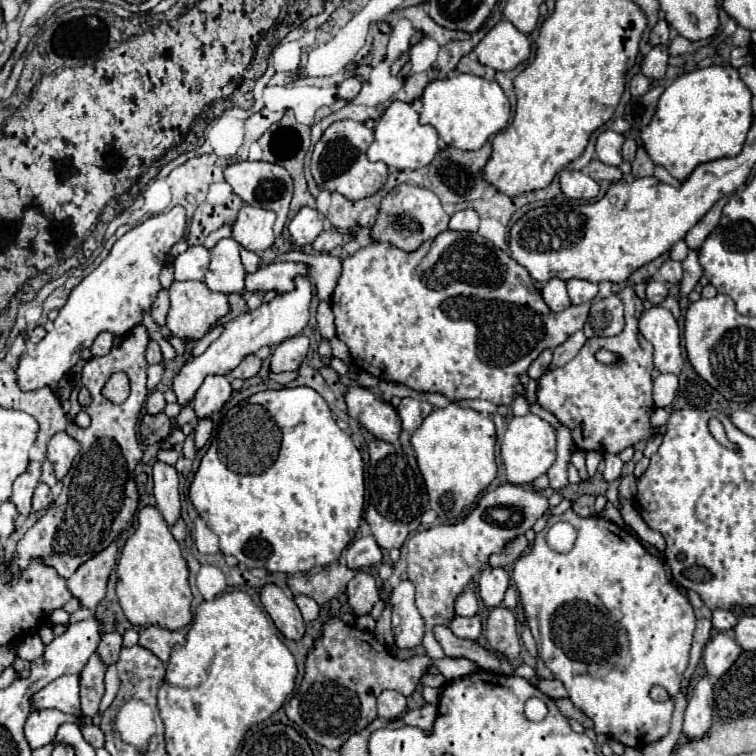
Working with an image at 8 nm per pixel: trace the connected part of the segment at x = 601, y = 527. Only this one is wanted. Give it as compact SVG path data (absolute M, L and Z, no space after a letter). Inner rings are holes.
M568 509L566 513L548 519L546 529L536 535L530 549L514 563L512 579L520 595L526 623L534 635L538 655L554 677L564 683L572 703L594 721L594 731L604 733L622 745L640 749L664 737L670 731L670 717L674 711L672 699L678 693L682 673L688 665L696 617L688 597L670 585L662 561L650 555L624 527L618 527L604 517L580 517ZM556 521L568 521L578 531L576 545L570 553L556 553L546 543L546 531ZM654 685L664 685L670 701L652 701L648 693Z

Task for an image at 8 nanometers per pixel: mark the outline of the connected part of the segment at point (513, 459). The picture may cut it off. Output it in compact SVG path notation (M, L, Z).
M528 413L524 417L512 417L500 445L502 445L500 451L502 451L502 463L506 467L506 477L514 485L532 483L536 477L544 475L556 459L556 431L548 421L540 419L534 413Z

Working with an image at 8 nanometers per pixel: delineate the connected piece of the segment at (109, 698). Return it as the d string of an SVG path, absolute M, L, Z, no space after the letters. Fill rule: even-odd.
M108 665L106 667L106 677L104 677L104 683L106 683L106 693L102 697L102 703L100 703L100 713L104 713L110 703L114 701L116 693L118 693L118 675L116 675L116 665Z

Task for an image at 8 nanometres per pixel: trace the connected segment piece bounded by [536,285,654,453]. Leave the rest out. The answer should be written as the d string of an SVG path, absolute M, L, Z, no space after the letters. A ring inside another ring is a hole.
M626 285L620 291L620 299L624 303L624 317L626 317L626 327L620 335L616 337L594 337L588 339L584 343L584 347L580 349L580 353L568 361L564 367L558 367L546 375L542 375L538 379L538 403L548 409L550 413L554 413L558 417L560 423L564 423L574 437L574 445L578 449L584 451L600 451L600 453L620 453L626 447L632 447L638 441L648 441L654 427L650 423L650 415L654 413L654 399L652 399L652 351L654 347L640 335L638 331L638 319L644 311L642 307L642 299L634 293L634 289L630 285ZM598 349L610 349L618 355L624 357L624 361L620 365L602 365L596 361L594 353Z

